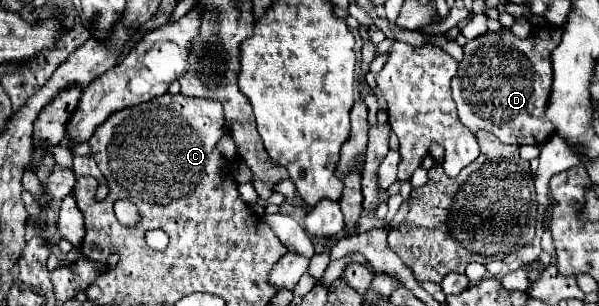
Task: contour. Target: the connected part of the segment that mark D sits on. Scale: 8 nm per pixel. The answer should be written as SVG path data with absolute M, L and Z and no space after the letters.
M538 26L534 28L534 32L526 38L526 40L520 40L516 38L514 34L482 34L478 36L476 40L470 40L466 46L464 46L464 58L460 60L458 64L458 72L456 76L452 78L452 96L454 96L454 102L458 106L458 118L460 122L464 122L464 126L468 126L470 130L490 130L502 144L516 144L516 146L524 146L524 144L542 144L548 140L548 136L552 136L554 128L550 126L550 120L544 118L544 106L546 106L546 100L550 96L550 82L552 82L552 68L550 68L550 52L558 46L560 42L560 36L562 30L556 28L556 26Z

